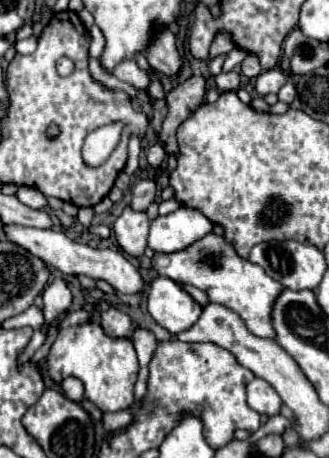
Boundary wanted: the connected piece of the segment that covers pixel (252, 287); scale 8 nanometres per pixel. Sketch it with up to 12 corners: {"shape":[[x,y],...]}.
{"shape":[[208,233],[154,253],[158,275],[194,285],[274,337],[270,311],[284,289]]}

